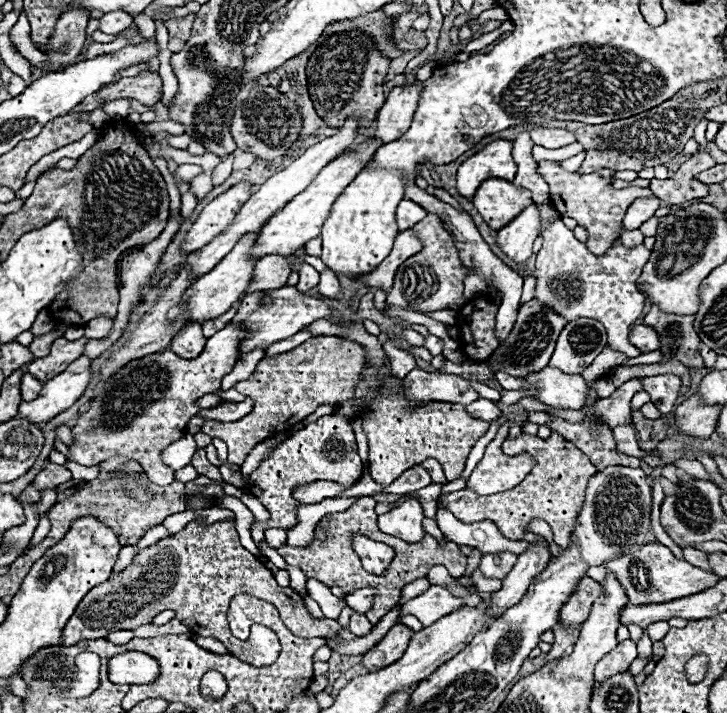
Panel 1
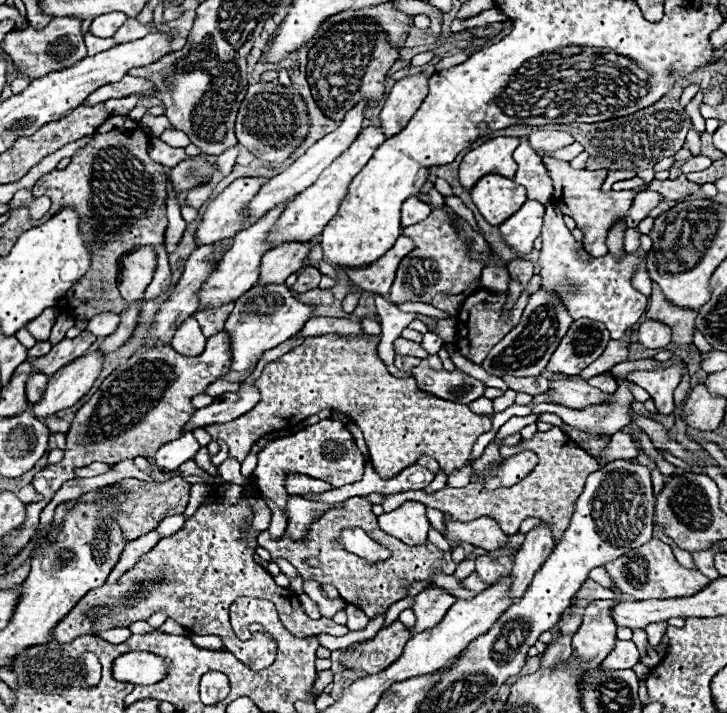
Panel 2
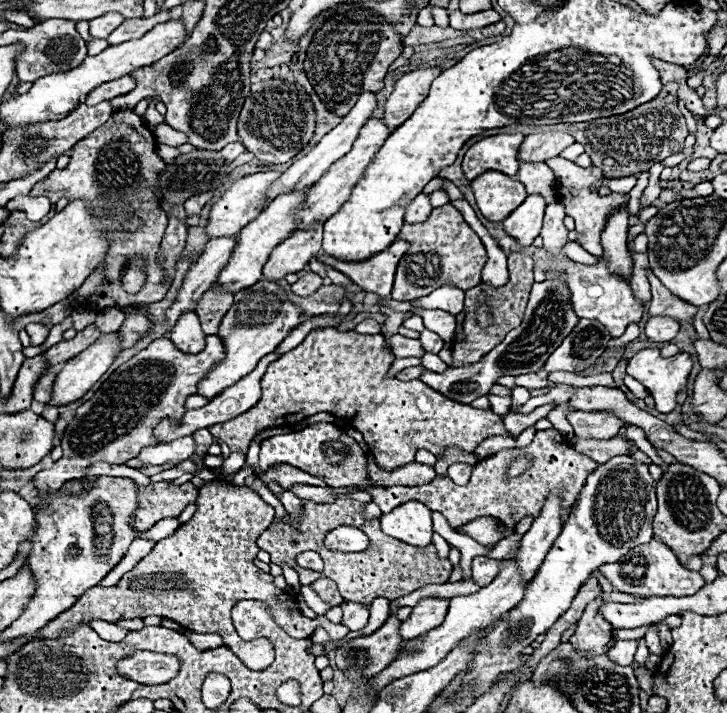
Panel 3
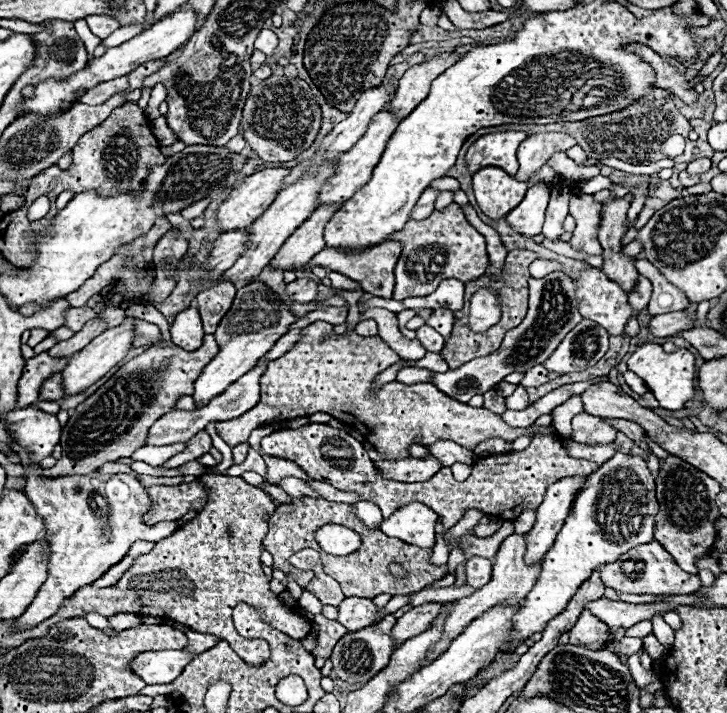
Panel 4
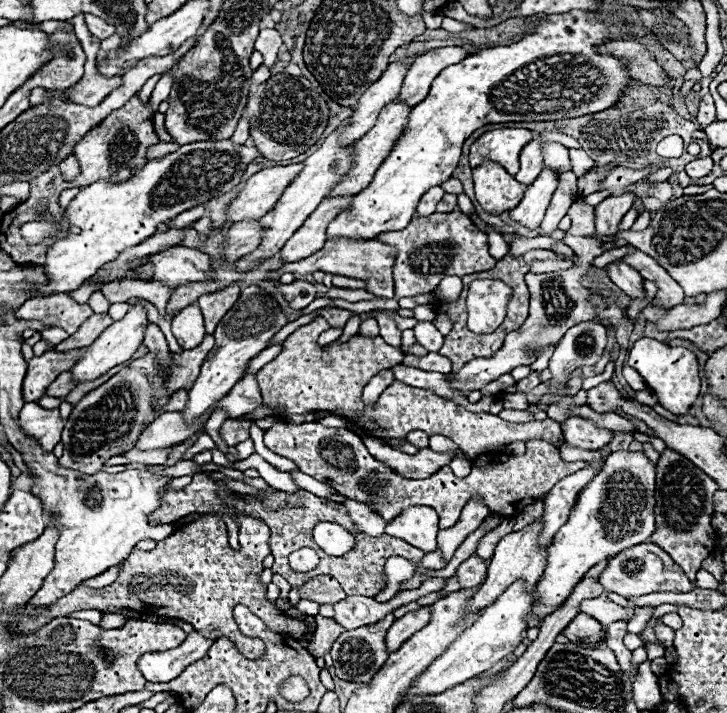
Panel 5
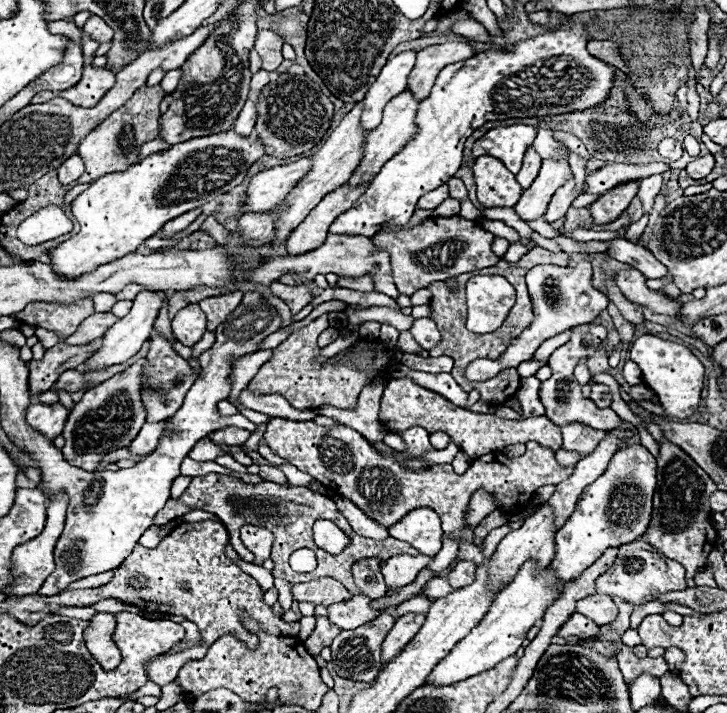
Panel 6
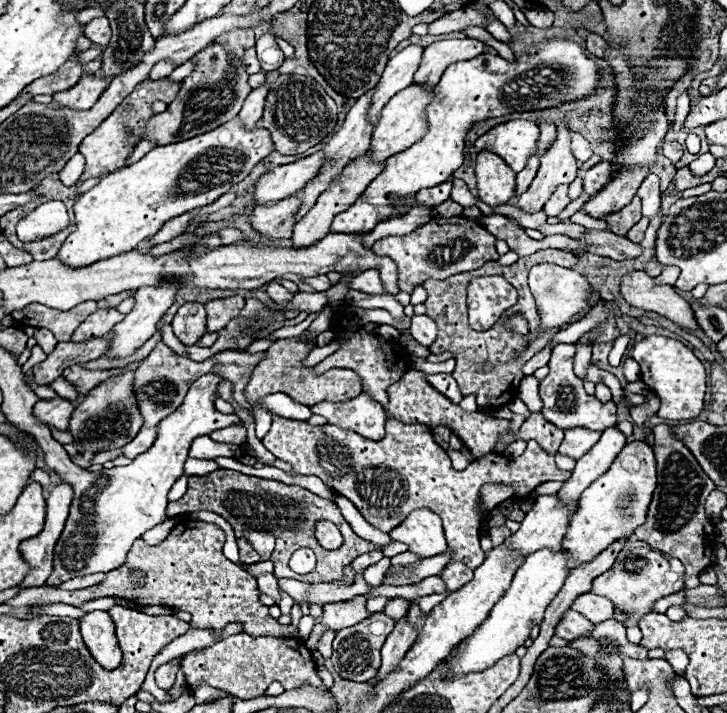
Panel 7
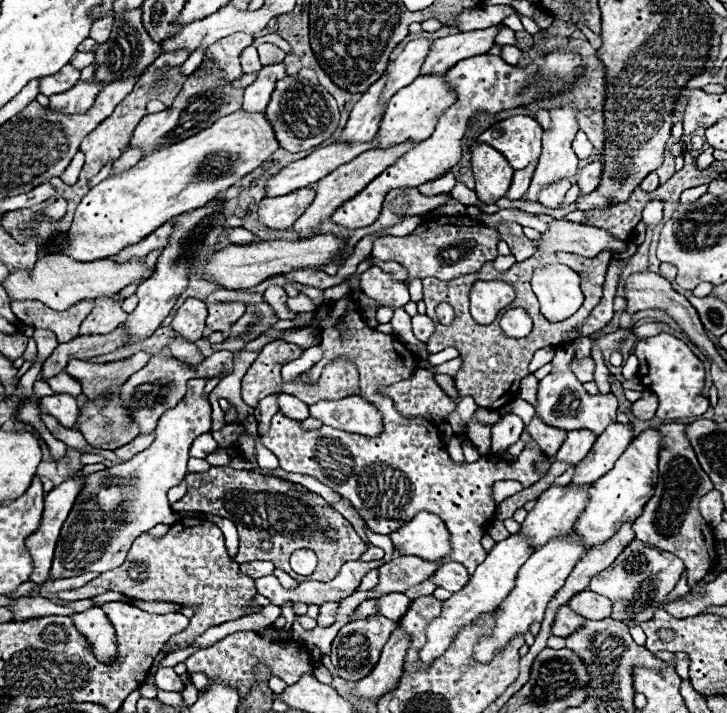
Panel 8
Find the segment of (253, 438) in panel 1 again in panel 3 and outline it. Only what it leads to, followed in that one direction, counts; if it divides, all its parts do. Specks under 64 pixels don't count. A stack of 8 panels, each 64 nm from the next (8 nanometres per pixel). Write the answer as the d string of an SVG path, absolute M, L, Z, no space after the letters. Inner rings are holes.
M334 328L314 330L306 336L306 340L300 346L286 352L284 356L280 356L280 360L268 366L260 382L262 398L254 408L240 414L236 420L230 420L228 424L214 424L208 430L216 440L226 442L232 452L248 452L252 438L262 430L276 426L292 426L312 414L330 412L338 418L352 418L352 425L364 434L364 440L370 446L370 454L376 458L376 464L382 470L396 470L404 464L414 462L414 454L422 448L440 458L452 446L468 454L474 452L476 446L488 436L506 436L504 424L490 410L476 410L470 404L448 400L438 392L432 392L432 388L428 388L420 380L400 382L398 378L388 378L386 374L392 362L394 356L384 350L382 334L358 334L354 330L338 332Z

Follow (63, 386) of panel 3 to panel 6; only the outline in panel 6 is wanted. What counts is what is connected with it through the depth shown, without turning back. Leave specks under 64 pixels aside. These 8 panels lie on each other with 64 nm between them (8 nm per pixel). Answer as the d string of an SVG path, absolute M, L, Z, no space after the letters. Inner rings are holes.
M148 290L140 292L134 298L132 310L124 318L120 318L116 324L112 324L108 328L108 332L102 338L100 348L96 348L96 352L78 370L80 372L96 372L96 370L102 370L102 368L108 368L108 366L114 366L114 364L122 364L128 358L132 358L142 348L142 344L148 340L148 336L152 332L152 324L156 320L156 314L158 314L162 302L164 302L164 298L158 296L158 294L154 294L154 292L148 292Z

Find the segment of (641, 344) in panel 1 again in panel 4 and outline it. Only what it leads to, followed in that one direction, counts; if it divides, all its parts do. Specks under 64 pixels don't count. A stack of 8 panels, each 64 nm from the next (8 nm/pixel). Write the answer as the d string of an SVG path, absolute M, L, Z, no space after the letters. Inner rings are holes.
M688 312L658 314L650 320L648 328L656 338L670 338L670 336L676 336L678 332L682 332L682 330L692 328L692 318L688 316Z

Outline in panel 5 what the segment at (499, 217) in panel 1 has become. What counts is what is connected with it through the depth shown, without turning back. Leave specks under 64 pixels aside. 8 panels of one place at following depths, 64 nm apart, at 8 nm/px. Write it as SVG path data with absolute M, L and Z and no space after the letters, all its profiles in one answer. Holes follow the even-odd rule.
M484 162L472 170L476 200L488 214L502 214L516 208L524 196L524 184L516 182L500 164Z

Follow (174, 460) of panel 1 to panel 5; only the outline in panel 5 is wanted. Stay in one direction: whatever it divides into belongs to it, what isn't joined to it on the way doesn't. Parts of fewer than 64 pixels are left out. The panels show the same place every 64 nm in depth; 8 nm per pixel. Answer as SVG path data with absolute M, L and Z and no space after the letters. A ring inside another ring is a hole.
M130 450L126 454L122 454L124 458L128 458L130 462L142 462L142 464L164 464L166 458L170 456L170 450Z

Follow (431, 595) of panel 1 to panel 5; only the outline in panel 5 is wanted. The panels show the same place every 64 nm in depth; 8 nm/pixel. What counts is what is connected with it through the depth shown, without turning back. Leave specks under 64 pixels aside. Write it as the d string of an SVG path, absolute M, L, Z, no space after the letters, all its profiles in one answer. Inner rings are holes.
M422 606L420 610L408 612L402 618L398 618L386 634L388 652L394 652L396 648L400 648L400 644L404 644L404 640L412 638L418 630L422 630L424 624L430 622L430 616L432 616L430 606Z

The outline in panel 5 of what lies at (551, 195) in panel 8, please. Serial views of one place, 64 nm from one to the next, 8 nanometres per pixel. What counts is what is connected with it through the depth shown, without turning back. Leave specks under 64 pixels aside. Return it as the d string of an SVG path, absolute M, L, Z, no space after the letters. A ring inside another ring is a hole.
M564 172L564 174L560 174L560 184L558 184L558 188L552 196L552 202L546 210L546 216L542 220L544 232L558 230L558 224L566 216L574 198L576 198L576 176L572 172Z

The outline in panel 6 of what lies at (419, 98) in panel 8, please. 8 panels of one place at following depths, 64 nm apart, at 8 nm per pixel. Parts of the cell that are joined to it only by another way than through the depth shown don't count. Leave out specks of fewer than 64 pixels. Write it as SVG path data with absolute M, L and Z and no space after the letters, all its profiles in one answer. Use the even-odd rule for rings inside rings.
M402 92L398 94L396 98L392 98L386 108L384 108L384 116L382 116L382 122L378 128L370 130L366 134L366 148L364 148L364 156L358 164L358 168L352 172L348 184L350 186L358 186L358 184L366 184L372 180L372 176L376 176L376 172L382 168L384 160L388 160L392 154L396 154L414 134L416 134L416 124L414 124L414 118L416 118L416 112L418 112L418 102L412 98L410 92Z

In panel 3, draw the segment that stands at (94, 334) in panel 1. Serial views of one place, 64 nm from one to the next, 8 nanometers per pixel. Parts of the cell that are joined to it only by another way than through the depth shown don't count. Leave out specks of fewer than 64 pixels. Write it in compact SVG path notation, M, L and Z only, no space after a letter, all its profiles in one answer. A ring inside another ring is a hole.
M108 308L108 310L98 312L94 326L100 328L102 334L108 334L108 332L116 332L122 326L122 322L124 322L124 312L120 312L116 308Z

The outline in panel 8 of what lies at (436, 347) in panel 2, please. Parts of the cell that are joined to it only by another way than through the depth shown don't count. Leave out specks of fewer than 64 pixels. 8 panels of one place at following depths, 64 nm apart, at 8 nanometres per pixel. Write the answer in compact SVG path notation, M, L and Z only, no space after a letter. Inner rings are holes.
M416 314L412 316L412 330L414 330L414 336L420 340L420 342L428 342L430 336L434 334L434 322L426 316L426 314Z

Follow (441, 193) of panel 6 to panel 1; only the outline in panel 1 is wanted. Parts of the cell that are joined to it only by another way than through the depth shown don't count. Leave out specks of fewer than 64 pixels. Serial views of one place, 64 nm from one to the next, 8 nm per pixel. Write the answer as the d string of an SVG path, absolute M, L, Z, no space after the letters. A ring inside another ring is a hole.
M402 200L396 208L396 226L400 232L408 230L408 228L412 228L412 224L420 222L424 216L426 216L424 208L420 208L416 202Z

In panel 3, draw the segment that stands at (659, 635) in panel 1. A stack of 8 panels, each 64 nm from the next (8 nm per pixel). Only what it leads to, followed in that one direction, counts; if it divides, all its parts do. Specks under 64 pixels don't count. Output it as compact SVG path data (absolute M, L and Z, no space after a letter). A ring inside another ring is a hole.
M656 624L648 628L648 632L646 632L644 640L646 640L646 644L648 644L648 648L650 648L650 652L652 652L652 654L658 654L658 656L662 656L662 654L664 654L664 648L660 646L660 638L658 638L658 626L656 626Z

